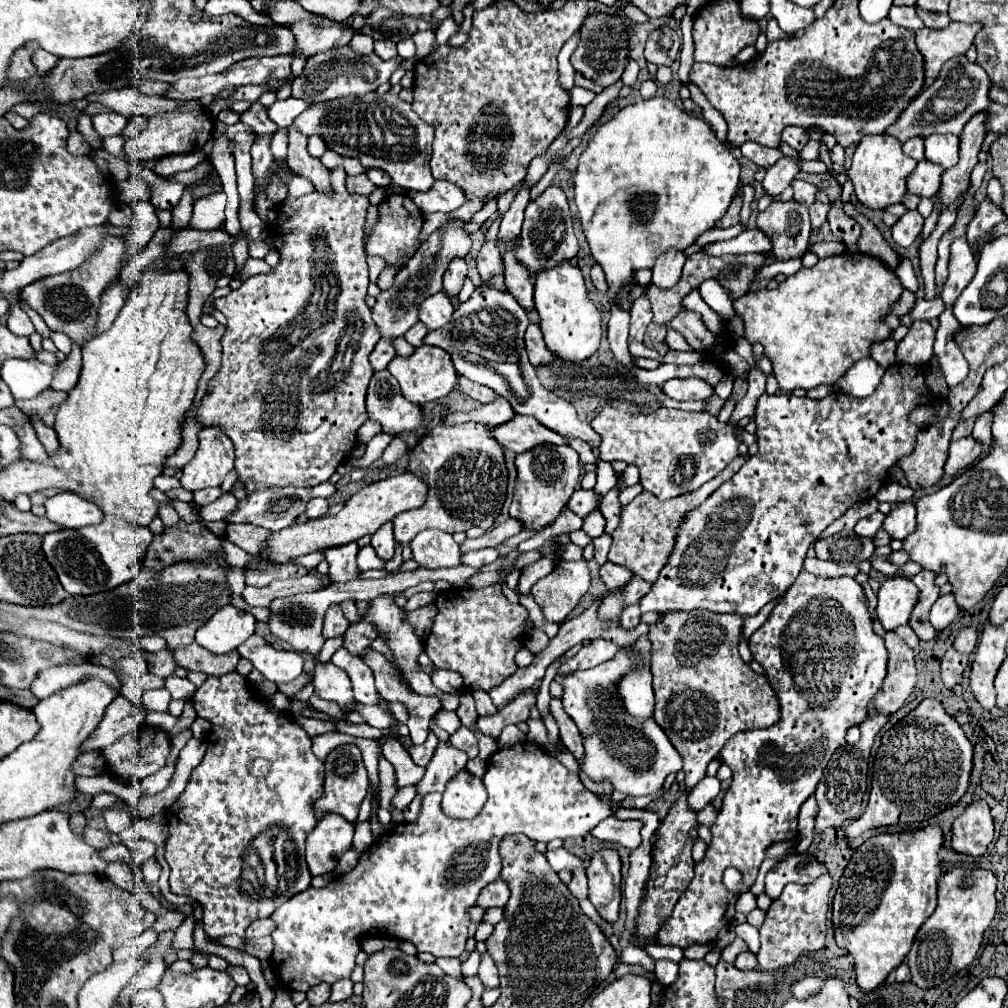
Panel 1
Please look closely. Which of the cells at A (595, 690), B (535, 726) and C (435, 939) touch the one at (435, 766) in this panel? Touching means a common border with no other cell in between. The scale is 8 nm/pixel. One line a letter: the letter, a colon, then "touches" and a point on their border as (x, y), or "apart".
A: apart
B: apart
C: touches (432, 792)

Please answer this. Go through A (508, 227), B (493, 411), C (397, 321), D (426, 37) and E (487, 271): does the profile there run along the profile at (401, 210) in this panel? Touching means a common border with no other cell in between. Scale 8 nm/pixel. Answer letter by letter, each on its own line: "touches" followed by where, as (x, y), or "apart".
A: apart
B: apart
C: touches (414, 253)
D: apart
E: apart

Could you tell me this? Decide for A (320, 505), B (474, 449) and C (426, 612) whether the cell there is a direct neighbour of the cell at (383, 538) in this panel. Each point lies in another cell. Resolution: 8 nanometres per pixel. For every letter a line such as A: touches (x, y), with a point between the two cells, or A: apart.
A: apart
B: touches (393, 531)
C: apart

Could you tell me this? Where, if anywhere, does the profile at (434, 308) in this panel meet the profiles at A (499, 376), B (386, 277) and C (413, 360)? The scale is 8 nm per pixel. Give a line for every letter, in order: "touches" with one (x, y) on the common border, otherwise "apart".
A: touches (445, 324)
B: apart
C: apart

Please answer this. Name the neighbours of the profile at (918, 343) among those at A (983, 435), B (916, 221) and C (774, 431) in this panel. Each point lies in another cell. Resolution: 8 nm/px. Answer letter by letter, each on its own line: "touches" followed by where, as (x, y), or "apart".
A: apart
B: apart
C: touches (910, 364)

